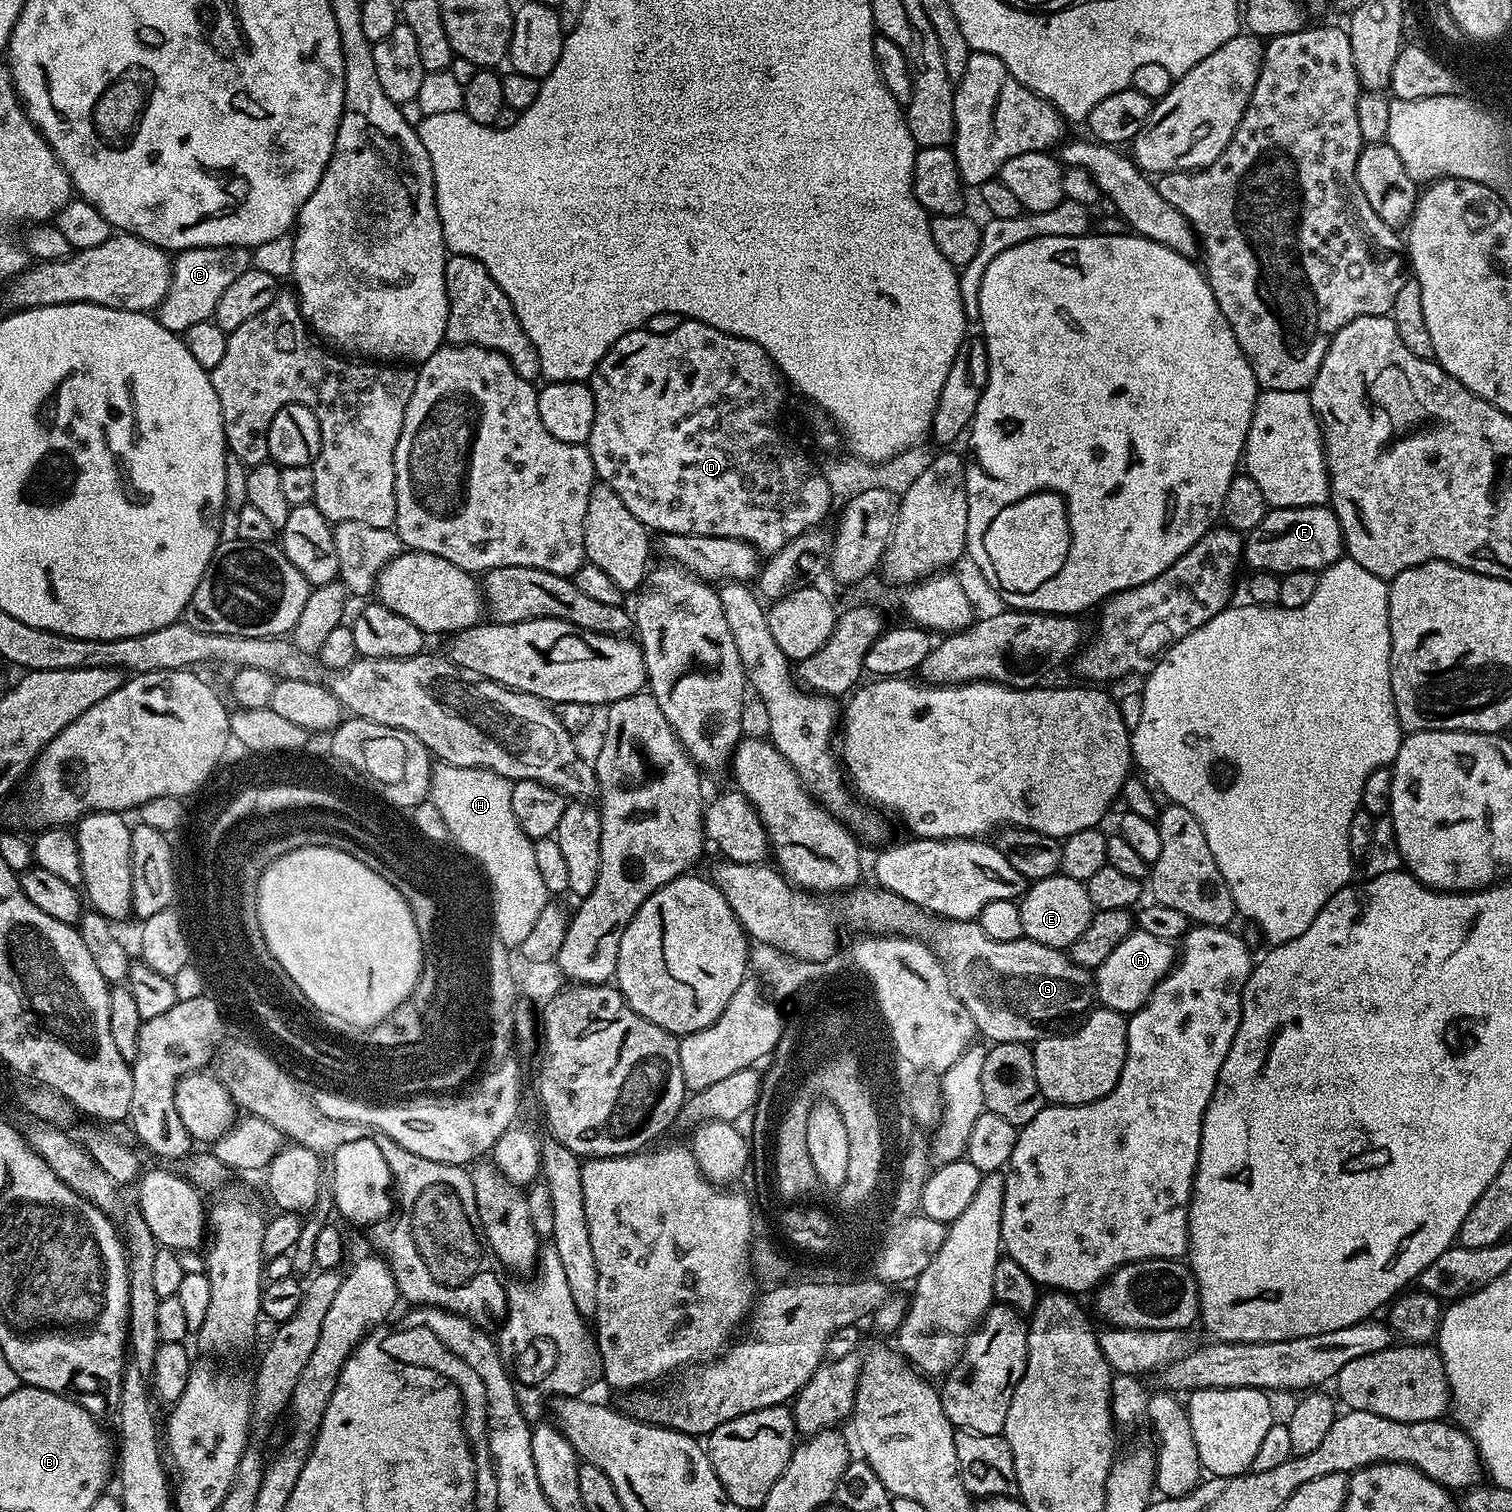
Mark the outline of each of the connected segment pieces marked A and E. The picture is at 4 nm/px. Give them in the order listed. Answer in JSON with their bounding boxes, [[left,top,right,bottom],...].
[[1094,929,1176,1015],[1018,874,1094,950]]

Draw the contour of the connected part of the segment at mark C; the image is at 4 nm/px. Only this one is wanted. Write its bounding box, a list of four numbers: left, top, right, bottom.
[155,246,252,334]

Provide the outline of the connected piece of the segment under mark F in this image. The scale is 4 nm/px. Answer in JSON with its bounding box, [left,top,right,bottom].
[1242,507,1344,574]

